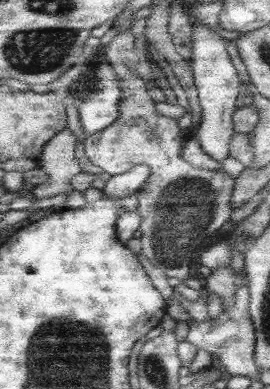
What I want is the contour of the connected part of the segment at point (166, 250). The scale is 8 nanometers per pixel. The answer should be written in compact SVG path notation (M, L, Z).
M125 32L114 37L103 52L120 80L121 116L115 125L85 139L86 157L112 176L127 172L138 164L148 164L153 174L136 192L139 214L143 216L141 253L170 278L182 281L195 273L207 278L211 269L200 263L201 252L230 236L230 231L220 228L232 217L236 179L223 170L194 167L183 158L184 142L181 142L179 122L158 113L155 99L139 75L145 59L143 54L136 53L135 40L133 32Z

